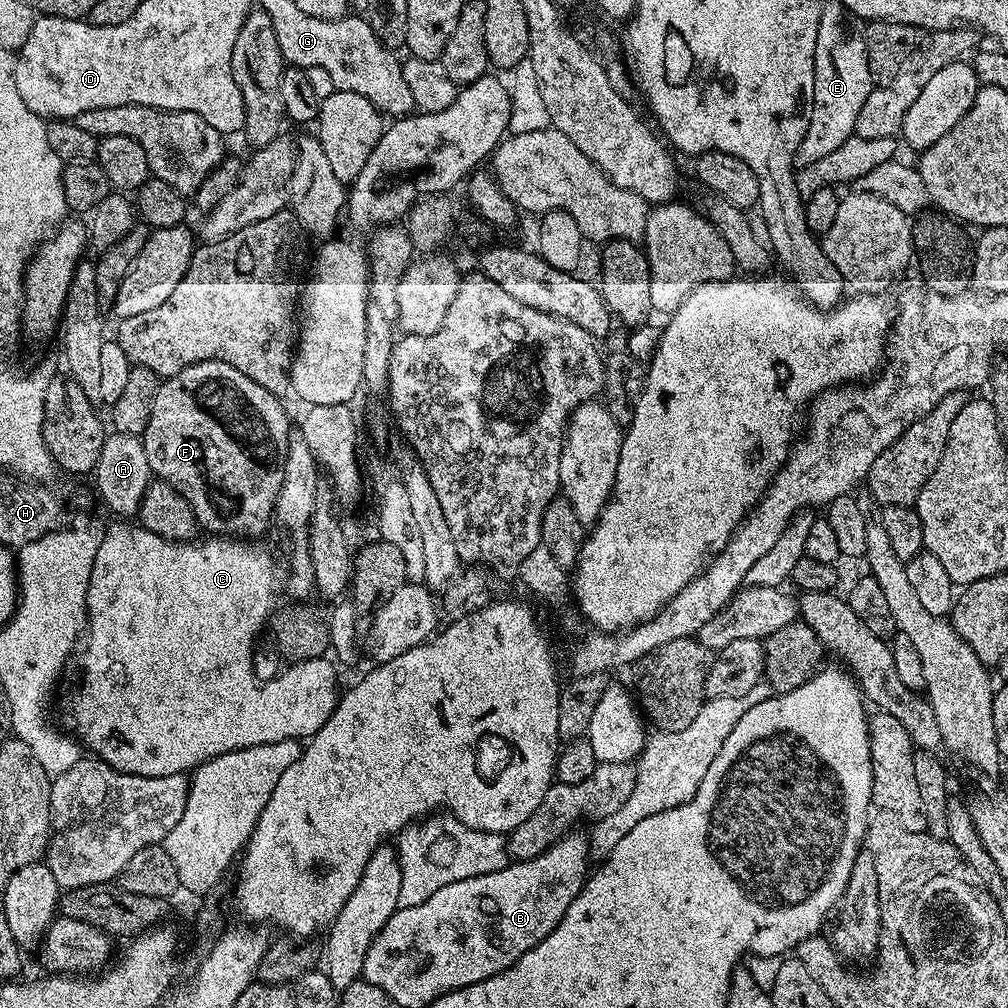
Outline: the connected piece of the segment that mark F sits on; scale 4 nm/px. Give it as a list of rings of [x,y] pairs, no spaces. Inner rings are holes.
[[[203,360],[197,364],[186,366],[178,374],[167,377],[161,383],[159,390],[154,394],[154,406],[150,412],[150,422],[146,422],[146,430],[142,437],[144,449],[146,450],[146,462],[150,462],[150,470],[153,477],[158,480],[165,480],[190,506],[196,515],[197,525],[204,528],[205,533],[215,534],[220,538],[260,538],[268,528],[268,523],[273,523],[274,513],[276,510],[276,499],[282,490],[284,481],[284,467],[286,466],[286,454],[288,453],[288,438],[293,435],[294,428],[288,425],[288,412],[284,409],[285,401],[279,396],[270,394],[266,386],[258,386],[254,378],[246,378],[242,370],[230,366],[225,360]]]

